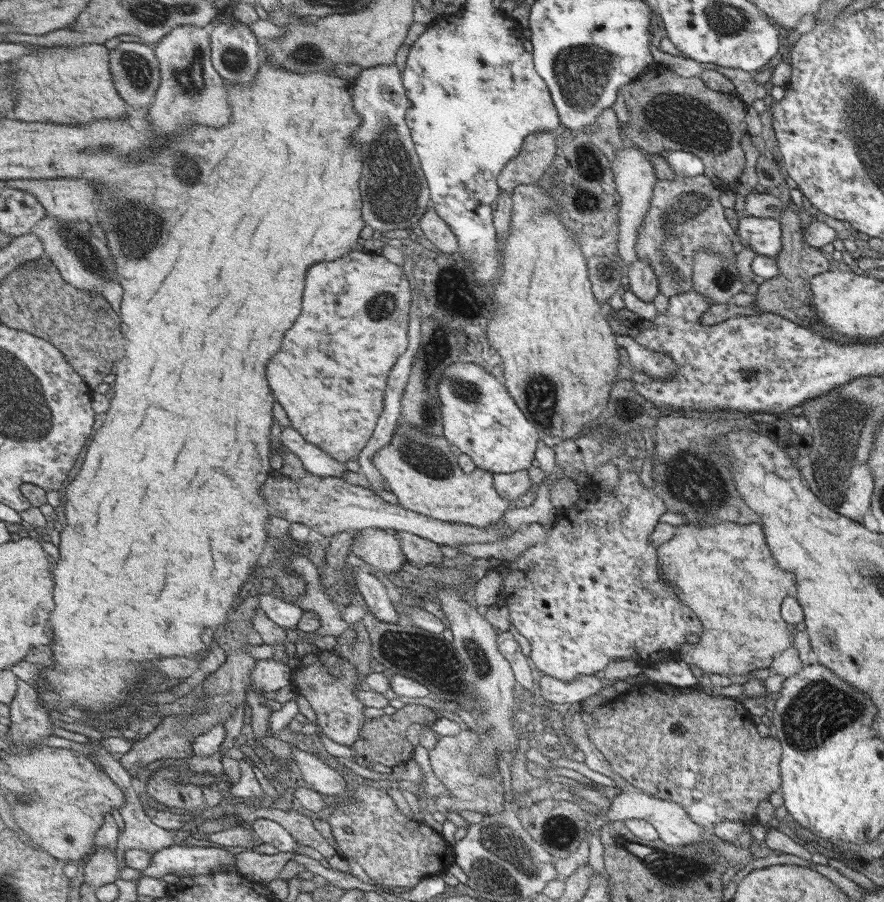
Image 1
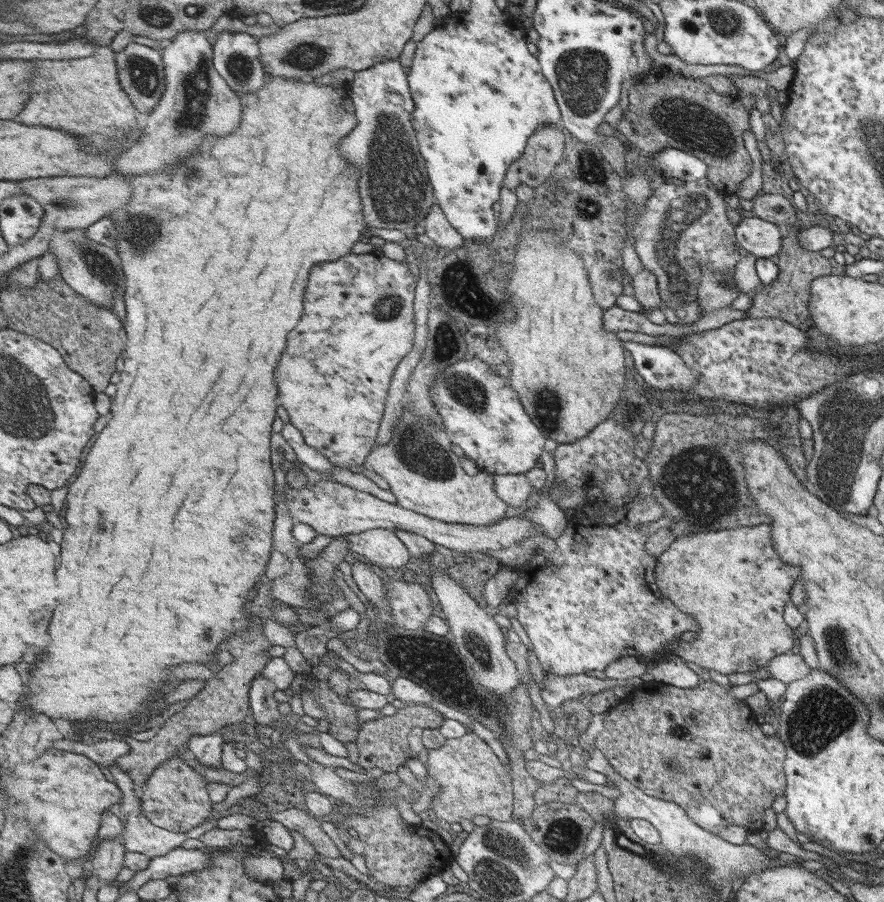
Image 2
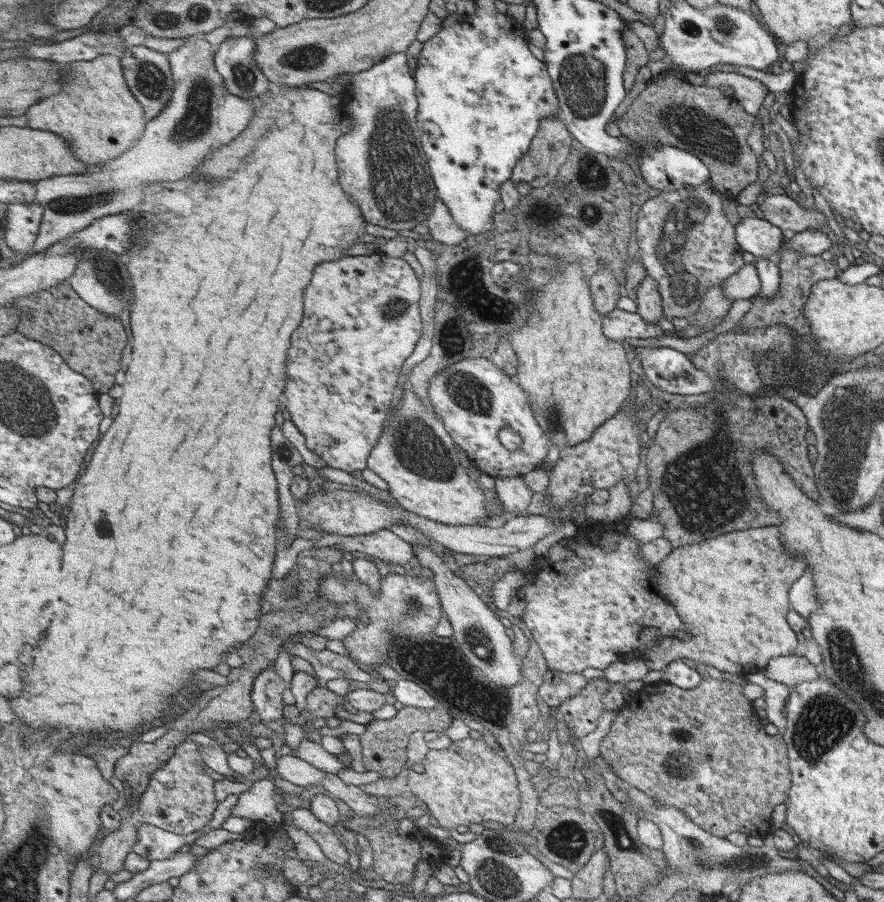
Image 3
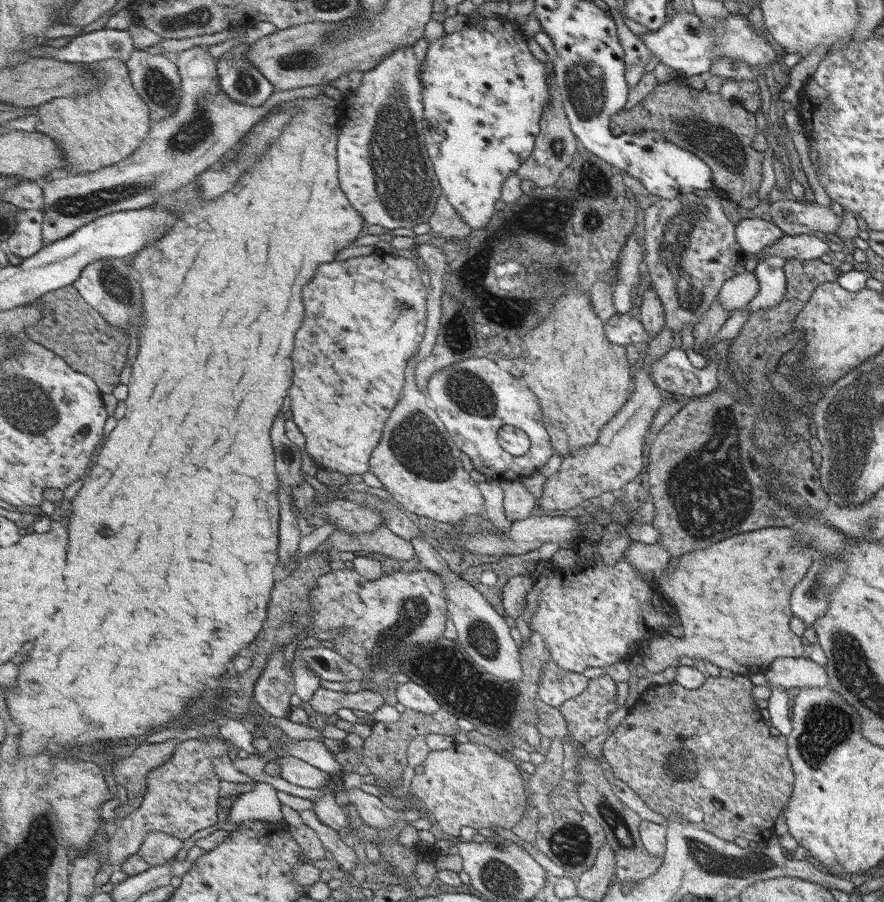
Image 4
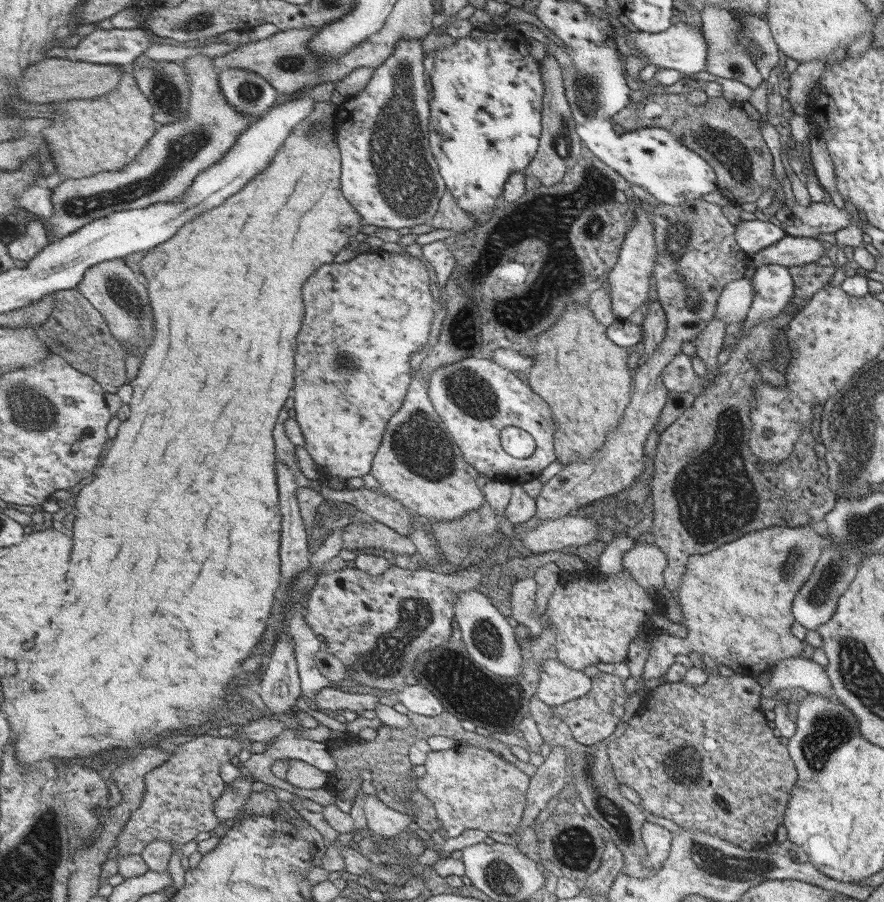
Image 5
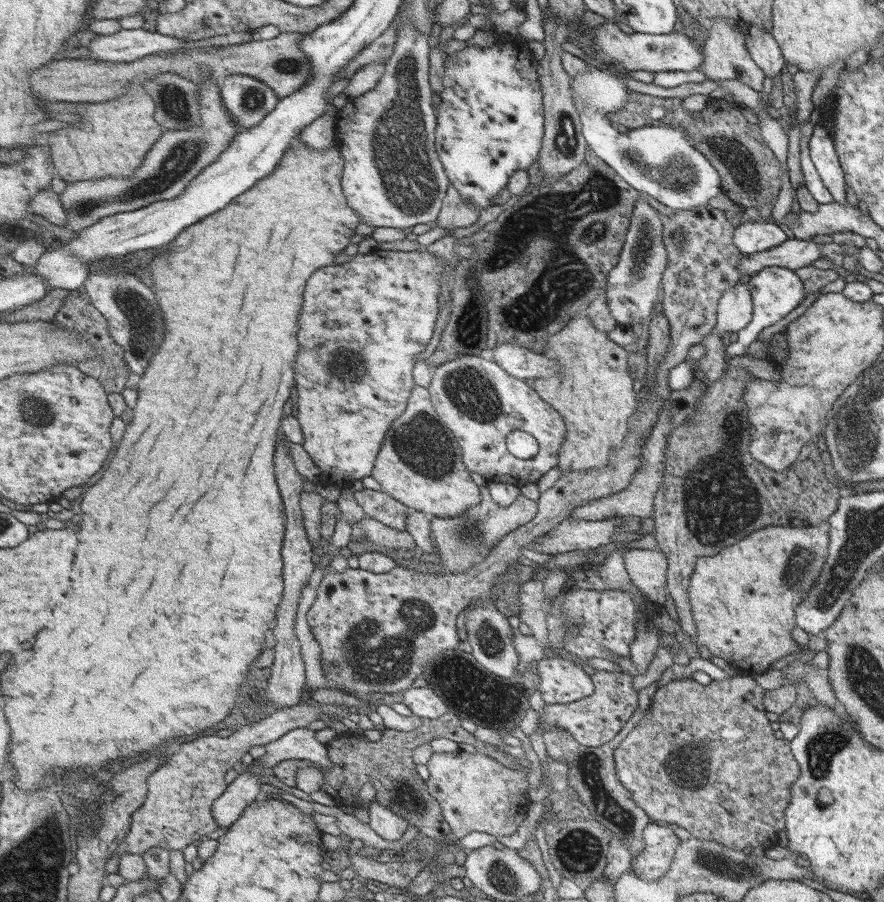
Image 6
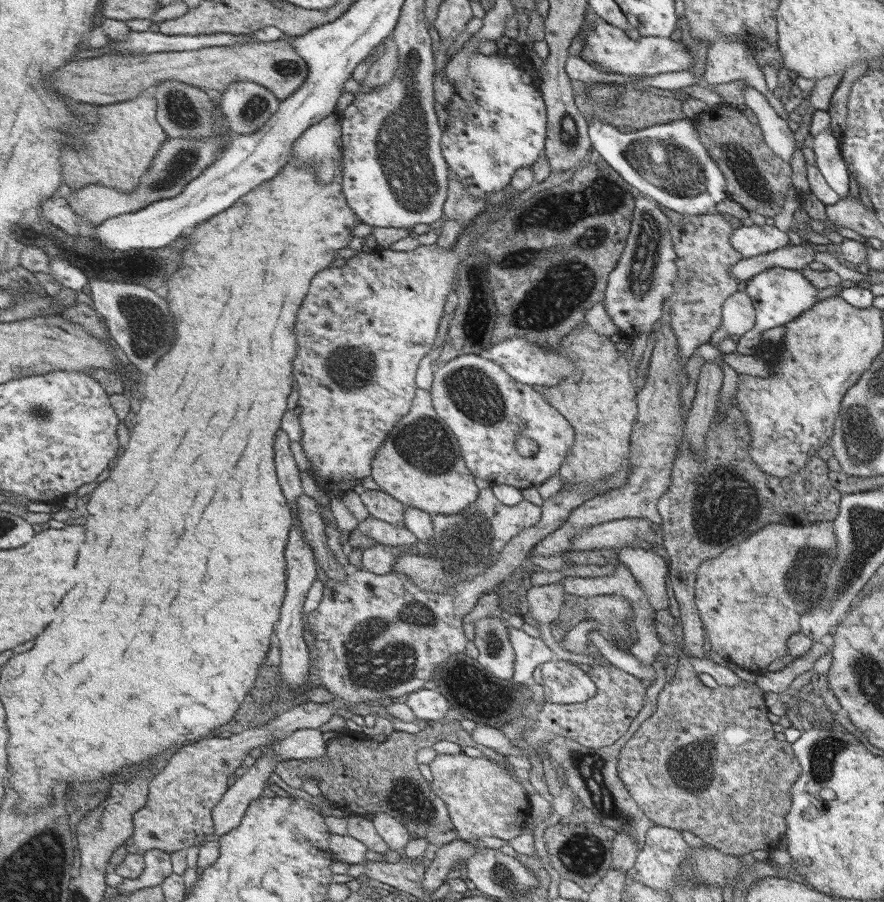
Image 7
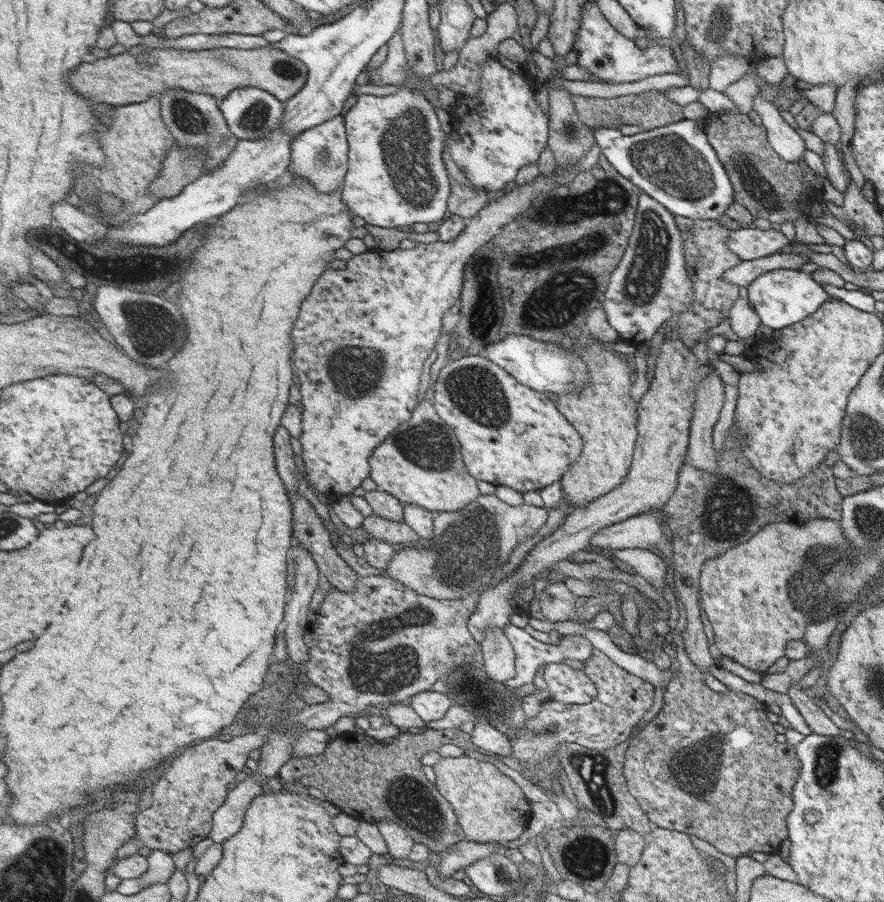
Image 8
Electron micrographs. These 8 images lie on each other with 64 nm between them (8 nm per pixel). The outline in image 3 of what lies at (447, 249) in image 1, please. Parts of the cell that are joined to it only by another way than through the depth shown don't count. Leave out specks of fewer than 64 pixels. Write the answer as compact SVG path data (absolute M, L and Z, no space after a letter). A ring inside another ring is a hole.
M441 202L435 204L435 207L431 210L431 215L427 217L424 223L428 228L426 232L430 234L430 238L443 244L463 243L468 235L457 226L453 217L447 212L445 204Z

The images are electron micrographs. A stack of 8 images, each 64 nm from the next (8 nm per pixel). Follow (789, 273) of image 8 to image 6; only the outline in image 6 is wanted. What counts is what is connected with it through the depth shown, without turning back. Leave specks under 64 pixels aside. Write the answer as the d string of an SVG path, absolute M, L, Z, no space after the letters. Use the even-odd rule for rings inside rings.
M769 266L762 268L755 275L751 275L747 282L752 300L752 317L750 323L743 330L736 332L735 342L729 343L724 351L724 356L732 357L744 354L746 348L757 338L757 334L775 324L777 320L785 318L793 308L797 308L805 300L806 292L801 284L801 280L795 276L788 268Z

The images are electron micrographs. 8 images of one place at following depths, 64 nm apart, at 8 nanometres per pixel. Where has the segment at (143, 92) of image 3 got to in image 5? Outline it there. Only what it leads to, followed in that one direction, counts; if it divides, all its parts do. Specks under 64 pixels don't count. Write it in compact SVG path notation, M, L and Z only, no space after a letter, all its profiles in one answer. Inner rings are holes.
M141 55L132 66L141 90L154 103L154 119L158 124L179 122L188 116L192 90L183 64L176 61L155 61L149 56Z

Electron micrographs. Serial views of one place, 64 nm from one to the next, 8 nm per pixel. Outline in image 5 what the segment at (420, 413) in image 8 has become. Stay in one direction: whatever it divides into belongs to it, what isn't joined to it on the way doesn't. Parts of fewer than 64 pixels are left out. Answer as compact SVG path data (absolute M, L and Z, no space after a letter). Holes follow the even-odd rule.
M424 346L423 352L419 352L419 356L411 360L411 384L407 386L399 410L389 418L386 428L383 429L383 442L378 447L377 454L374 455L371 476L380 484L385 495L399 501L412 514L417 514L424 520L455 520L457 516L463 516L469 510L477 510L483 504L483 496L479 488L475 486L473 478L463 470L464 458L461 458L457 450L458 446L432 407L427 396L427 389L414 377L414 372L426 357L430 347Z

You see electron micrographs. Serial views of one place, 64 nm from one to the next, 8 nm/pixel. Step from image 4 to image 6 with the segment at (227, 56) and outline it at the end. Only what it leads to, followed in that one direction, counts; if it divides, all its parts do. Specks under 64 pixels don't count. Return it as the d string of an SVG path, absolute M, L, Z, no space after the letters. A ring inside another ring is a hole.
M246 74L228 76L221 83L220 92L241 131L261 124L281 99L269 84Z

